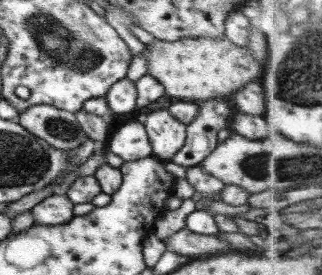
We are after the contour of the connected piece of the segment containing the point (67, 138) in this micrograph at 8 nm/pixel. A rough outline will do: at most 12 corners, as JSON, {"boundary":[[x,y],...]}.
{"boundary":[[31,105],[19,124],[55,149],[75,153],[87,138],[76,114]]}

